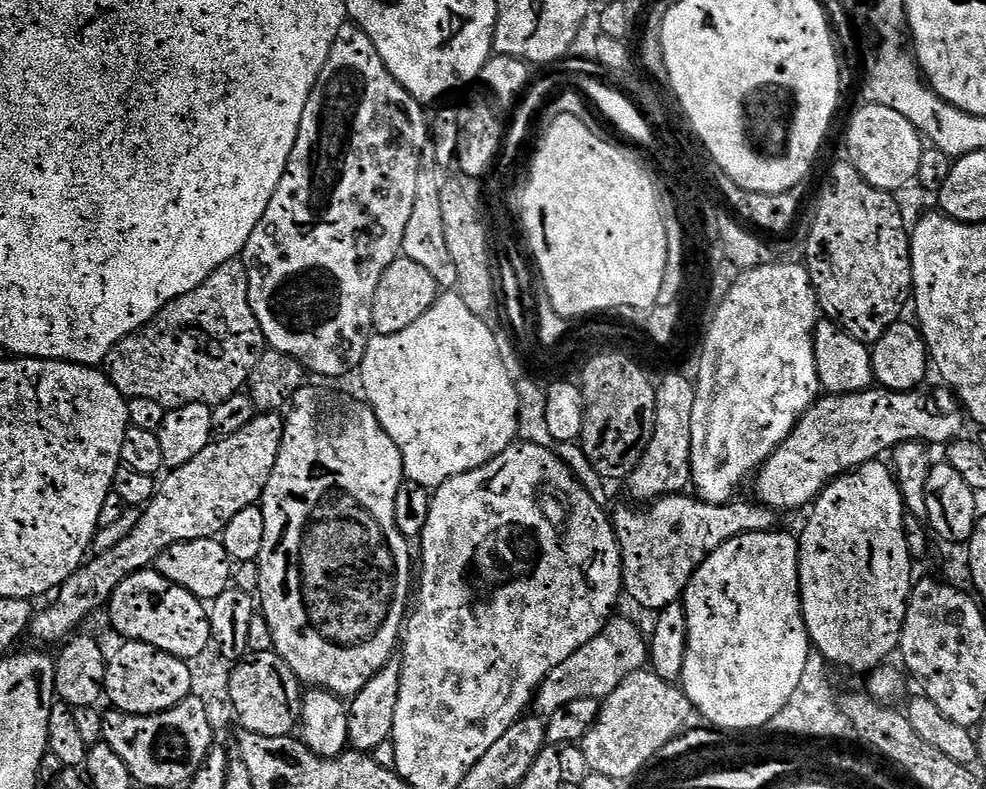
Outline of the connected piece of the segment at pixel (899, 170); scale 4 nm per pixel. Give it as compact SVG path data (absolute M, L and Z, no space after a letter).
M871 102L865 105L853 114L848 124L847 159L870 186L891 193L898 188L908 188L916 180L918 162L925 150L920 133L909 120L898 114L898 110Z

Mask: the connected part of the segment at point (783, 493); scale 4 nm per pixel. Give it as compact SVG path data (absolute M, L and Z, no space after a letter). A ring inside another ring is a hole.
M948 388L938 389L936 397L923 396L922 393L920 390L869 390L856 392L853 396L828 394L817 399L797 422L794 431L776 447L776 453L759 469L755 477L759 503L777 510L807 509L836 477L861 464L873 463L883 457L880 456L883 452L891 453L899 444L951 444L964 428L964 416L955 394Z

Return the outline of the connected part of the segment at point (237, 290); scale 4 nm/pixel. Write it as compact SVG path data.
M243 259L227 260L202 286L171 300L161 312L125 340L112 347L102 368L108 380L126 398L150 398L165 410L187 404L223 405L247 385L254 366L266 351L262 326L248 301L248 271Z

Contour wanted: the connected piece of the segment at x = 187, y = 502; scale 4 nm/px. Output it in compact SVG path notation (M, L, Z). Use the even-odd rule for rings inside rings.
M260 414L255 418L257 420L237 430L232 448L220 448L211 455L208 452L198 454L198 458L190 458L190 462L186 462L186 466L173 475L176 476L172 480L173 488L164 492L164 504L172 508L168 516L169 541L211 540L219 537L238 510L249 510L261 503L264 487L280 452L284 420L276 414Z

